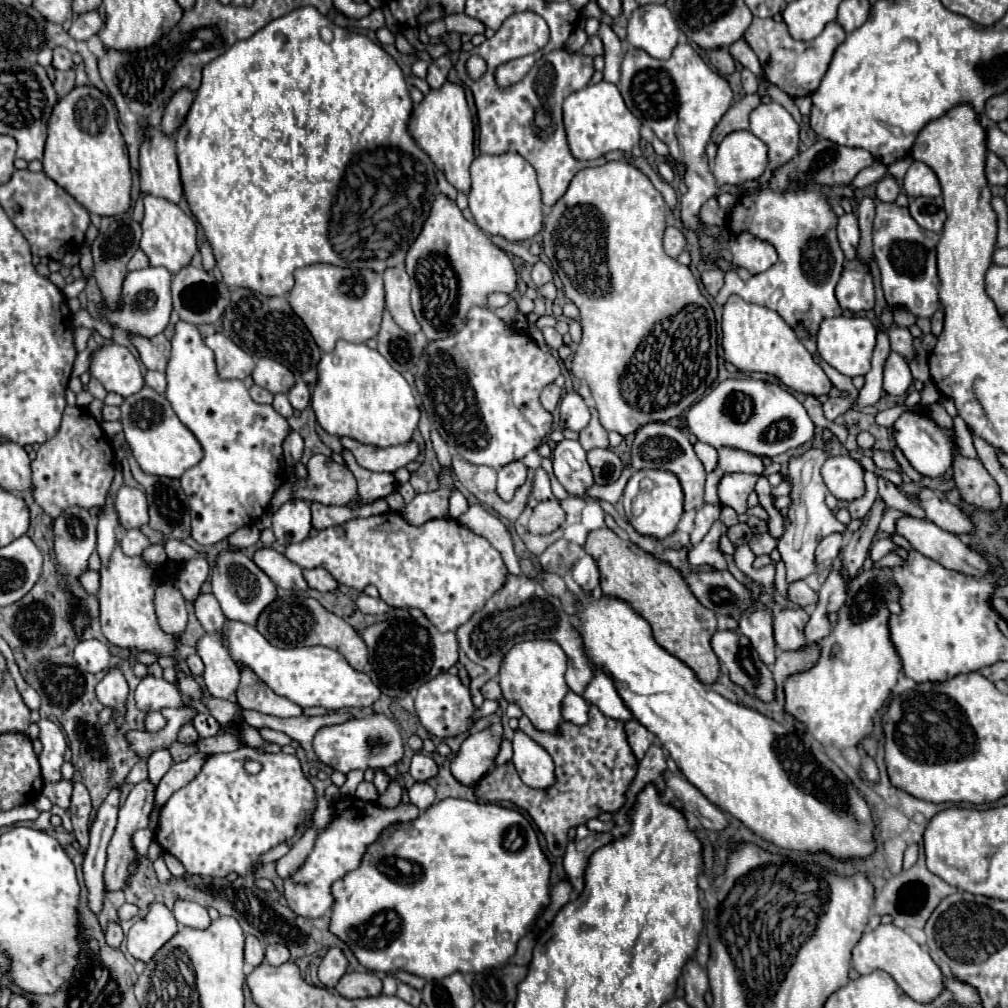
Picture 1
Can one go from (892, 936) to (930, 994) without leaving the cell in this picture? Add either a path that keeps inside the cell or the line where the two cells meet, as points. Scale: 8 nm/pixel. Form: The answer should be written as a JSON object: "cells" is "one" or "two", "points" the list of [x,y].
{"cells":"one","points":[[921,984]]}

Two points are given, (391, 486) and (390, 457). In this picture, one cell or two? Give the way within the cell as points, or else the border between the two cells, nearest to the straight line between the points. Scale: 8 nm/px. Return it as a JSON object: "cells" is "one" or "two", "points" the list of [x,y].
{"cells":"two","points":[[344,450],[348,450],[355,457],[359,466],[371,470],[371,472],[394,474]]}

